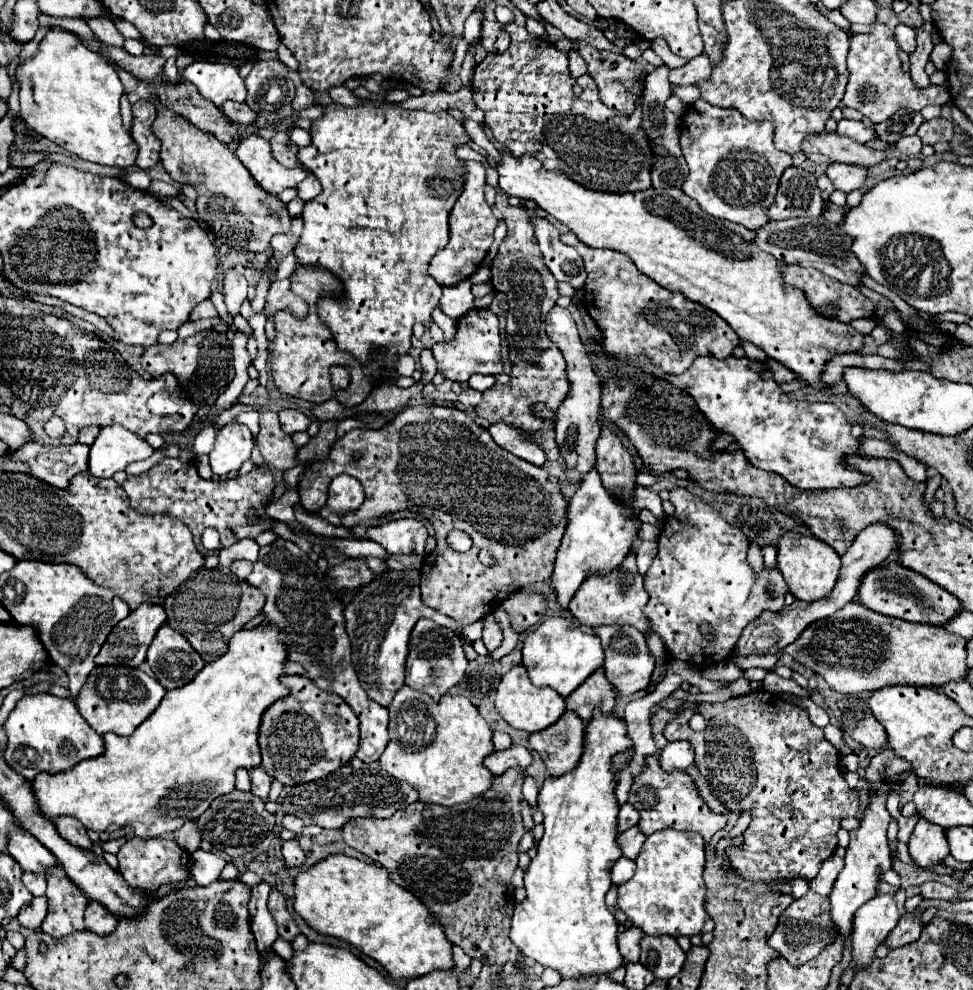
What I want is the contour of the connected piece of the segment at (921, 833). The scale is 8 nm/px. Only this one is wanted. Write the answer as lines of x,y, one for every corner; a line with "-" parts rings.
920,818
910,836
908,852
918,868
930,868
934,864
942,864
950,852
946,844
946,832
940,826

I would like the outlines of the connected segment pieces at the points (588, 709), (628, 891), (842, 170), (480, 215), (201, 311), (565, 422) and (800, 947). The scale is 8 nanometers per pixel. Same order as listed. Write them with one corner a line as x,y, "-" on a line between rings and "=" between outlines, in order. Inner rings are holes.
598,668
598,672
594,672
594,676
586,680
586,684
582,684
582,688
576,688
566,698
566,708
574,710
584,722
588,722
592,718
594,706
598,704
604,712
610,712
614,708
614,696
614,686
606,680
604,670
=
660,830
646,838
642,852
636,858
636,872
634,876
618,886
618,908
624,910
630,924
640,928
648,936
694,936
712,932
714,922
708,916
704,902
706,902
706,884
702,878
706,864
706,852
704,852
704,840
696,832
678,832
678,830
=
830,164
826,170
826,176
834,182
834,186
842,192
852,192
862,188
866,176
868,176
868,168
862,166
854,166
854,164
=
468,160
464,162
464,168
466,168
466,186
450,214
450,242
442,252
438,252
430,260
430,266
428,266
430,276
440,286
454,286
478,270
478,266
482,264
484,256
490,250
494,230
498,226
498,218
492,214
492,208
486,204
486,198
484,198
486,174
482,164
=
208,298
208,300
200,302
200,304
192,310
190,320
200,320
200,318
216,318
216,316
218,316
218,312
216,312
214,304
212,304
212,302
210,302
210,298
=
554,306
550,310
550,316
546,316
546,332
550,340
562,350
566,358
566,374
570,380
570,394
564,400
562,408
558,408
558,422
556,422
556,444
558,450
564,458
564,464
568,470
564,470
566,482
570,484
580,484
584,482
586,472
590,472
596,464
596,454
594,454
594,444
600,434
600,424
598,424
598,408
600,408
600,380
592,370
592,362
588,358
586,346
578,336
576,322
572,314
566,308
=
808,890
802,898
794,900
780,916
778,928
776,932
768,938
768,944
778,950
788,964
792,964
794,968
802,966
804,962
812,960
814,956
818,956
826,946
830,946
834,940
838,938
838,930
836,924
830,918
830,900
826,896
820,896
812,890

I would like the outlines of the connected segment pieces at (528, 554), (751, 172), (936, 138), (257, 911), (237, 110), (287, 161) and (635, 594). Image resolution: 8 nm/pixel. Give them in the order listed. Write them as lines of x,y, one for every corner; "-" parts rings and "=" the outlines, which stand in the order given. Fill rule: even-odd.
412,406
406,412
400,412
388,428
382,430
366,430
354,428
346,436
338,438
328,458
308,462
304,474
298,482
300,504
306,512
314,514
326,506
328,500
328,482
340,474
354,476
366,494
364,504
342,516
344,528
354,528
362,522
374,520
388,512
398,510
412,510
422,514
436,530
436,550
426,556
426,562
420,570
420,588
422,588
422,602
450,618
458,624
466,626
480,620
486,612
498,608
498,604
514,590
526,588
538,580
550,580
554,568
554,556
560,548
560,540
566,528
566,508
568,502
560,494
558,480
548,476
544,468
538,468
522,458
500,448
486,428
478,426
466,412
458,408
446,406
-
352,452
360,452
362,458
356,462
352,460
-
452,528
464,530
472,538
472,548
464,554
452,552
448,548
446,536
-
488,548
496,560
496,566
486,568
478,560
478,552
=
698,98
686,108
680,128
680,146
690,168
684,194
694,198
704,212
758,230
770,222
766,210
774,202
782,172
792,166
792,156
774,148
770,122
750,122
734,108
718,108
=
932,118
932,120
926,120
918,132
916,132
924,144
930,144
934,146
936,142
950,142
952,138
952,122
946,120
946,118
=
260,882
258,886
252,888
252,898
250,898
250,904
248,904
248,910
250,910
250,916
252,916
252,934
256,938
256,948
258,948
262,958
266,954
270,954
272,942
278,938
274,918
268,912
268,906
266,906
268,894
270,894
270,886
266,882
=
226,102
226,104
222,104
222,112
230,118
230,120
234,120
236,124
252,124
254,122
254,118
256,118
256,114
250,110
250,106
248,104
244,104
244,102
=
276,132
270,140
270,146
272,146
272,156
286,168
296,168
300,166
298,158
296,158
296,152
298,152
298,146
294,146
286,132
=
630,552
630,556
626,556
626,560
614,568
614,572
610,572
610,576
590,576
590,580
584,580
582,588
578,588
574,594
574,600
570,600
570,612
580,624
590,628
602,624
630,624
646,634
650,632
650,624
642,612
646,602
648,594
636,568
636,554

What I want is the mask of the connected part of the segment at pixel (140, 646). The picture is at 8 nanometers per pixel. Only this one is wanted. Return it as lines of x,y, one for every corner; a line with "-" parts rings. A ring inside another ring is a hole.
140,604
136,610
132,610
124,620
120,620
110,636
106,638
106,644
102,644
102,650
96,656
96,664
104,666
104,664
122,664
122,666
140,666
146,660
146,650
150,646
150,642
154,640
158,628
166,622
166,612
162,606
154,606
154,604

